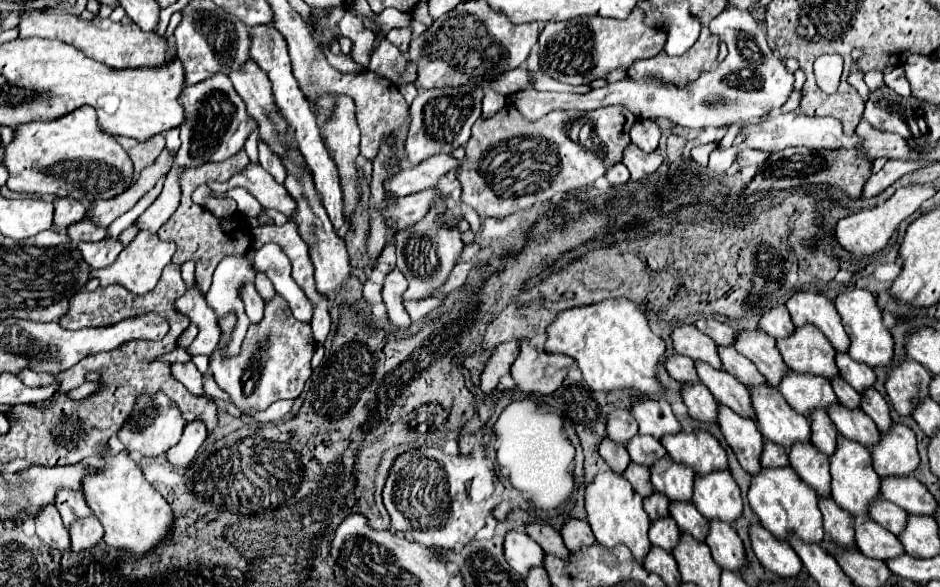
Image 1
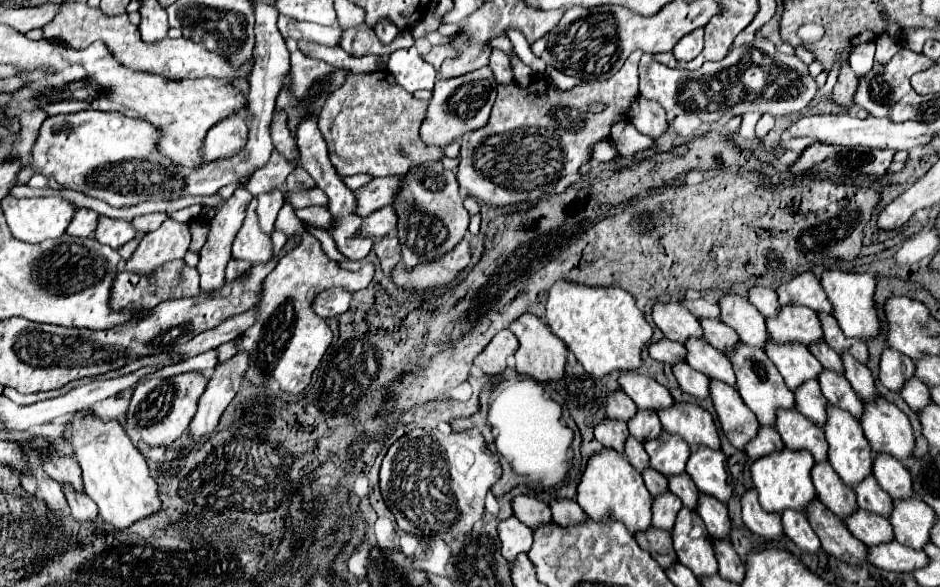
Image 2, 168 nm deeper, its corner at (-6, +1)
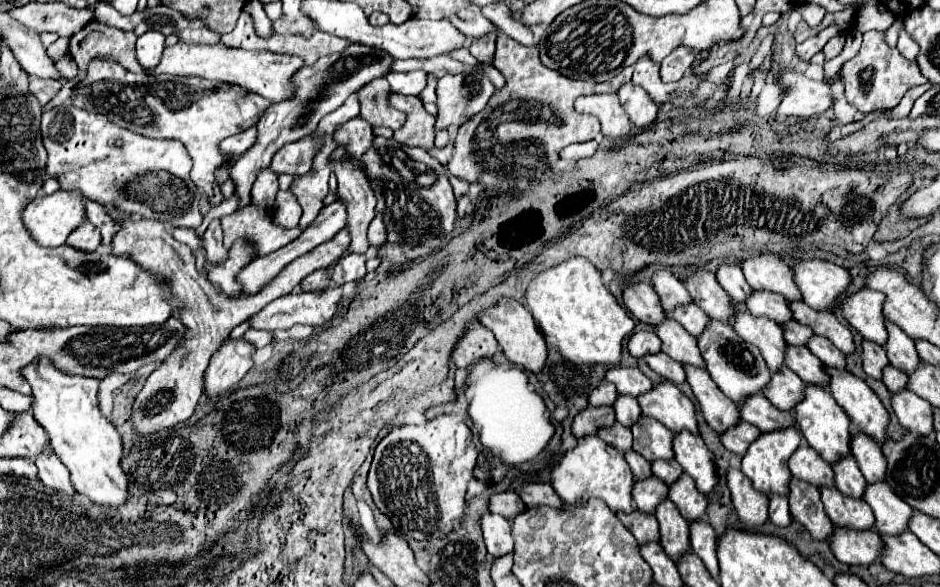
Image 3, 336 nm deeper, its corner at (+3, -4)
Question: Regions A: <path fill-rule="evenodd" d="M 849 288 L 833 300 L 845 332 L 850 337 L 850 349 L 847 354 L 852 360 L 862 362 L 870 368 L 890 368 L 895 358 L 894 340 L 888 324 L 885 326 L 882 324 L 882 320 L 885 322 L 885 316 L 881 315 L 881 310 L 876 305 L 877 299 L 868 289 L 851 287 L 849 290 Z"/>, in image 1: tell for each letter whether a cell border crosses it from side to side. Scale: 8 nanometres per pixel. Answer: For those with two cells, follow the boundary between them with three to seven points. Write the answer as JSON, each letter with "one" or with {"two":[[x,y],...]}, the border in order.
{"A":"one"}

